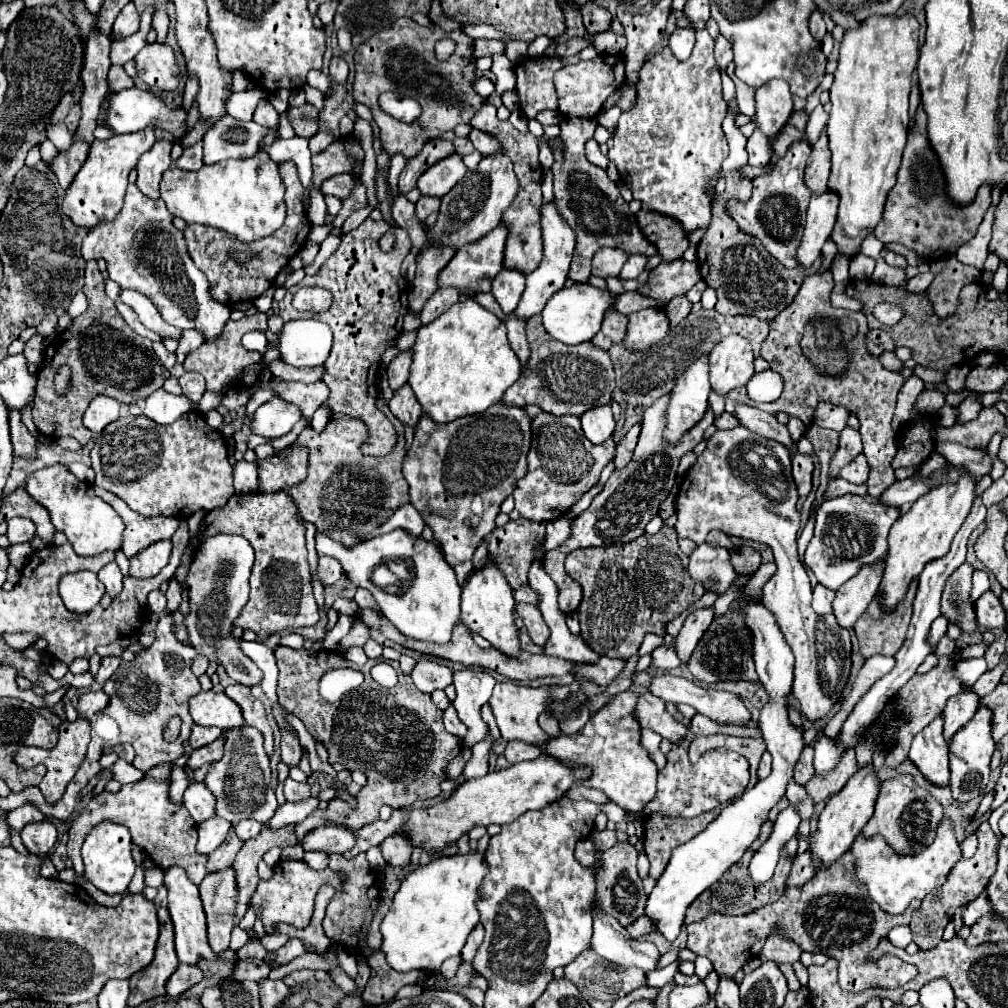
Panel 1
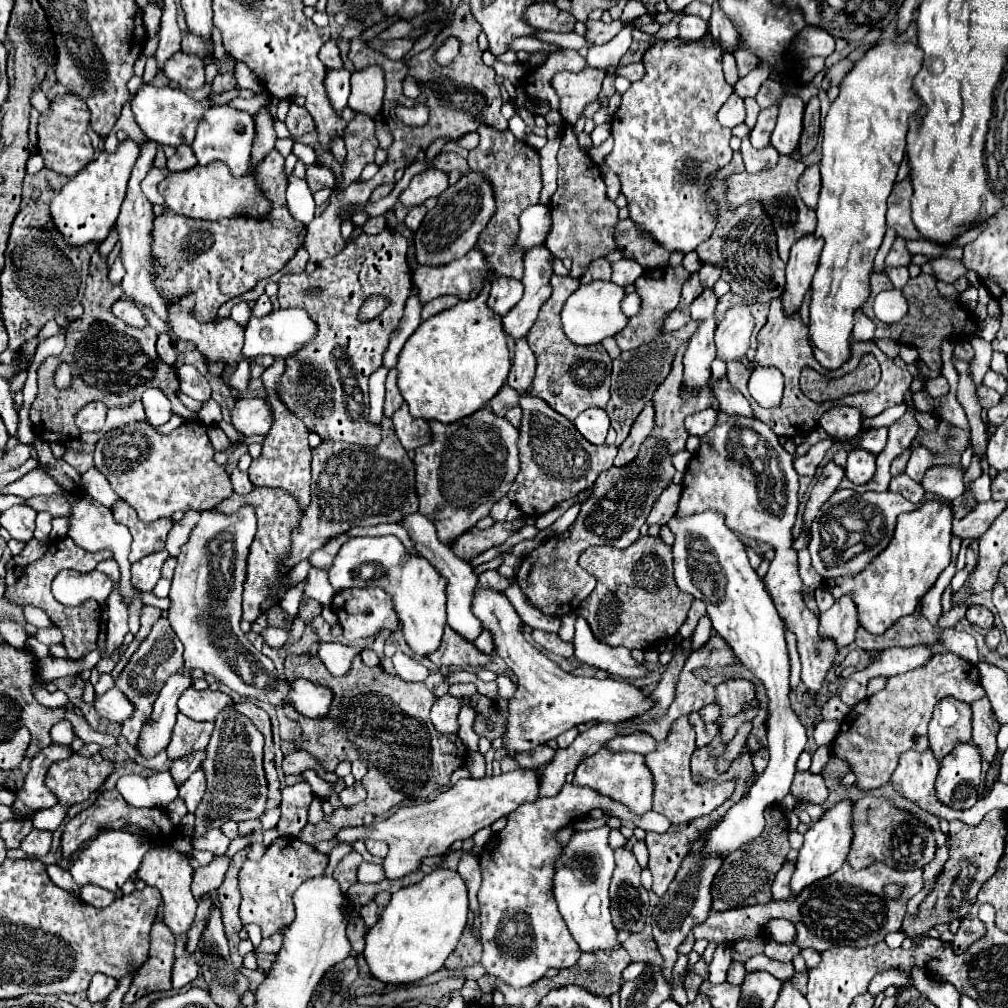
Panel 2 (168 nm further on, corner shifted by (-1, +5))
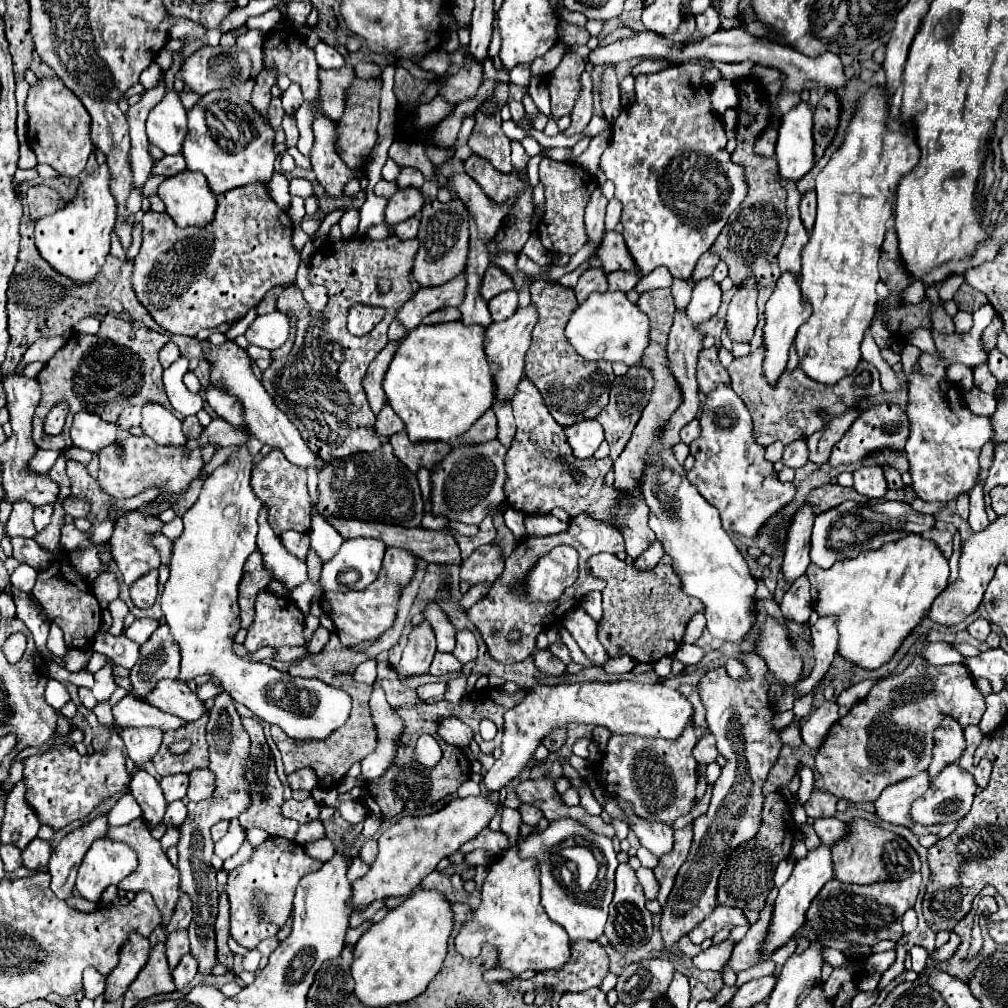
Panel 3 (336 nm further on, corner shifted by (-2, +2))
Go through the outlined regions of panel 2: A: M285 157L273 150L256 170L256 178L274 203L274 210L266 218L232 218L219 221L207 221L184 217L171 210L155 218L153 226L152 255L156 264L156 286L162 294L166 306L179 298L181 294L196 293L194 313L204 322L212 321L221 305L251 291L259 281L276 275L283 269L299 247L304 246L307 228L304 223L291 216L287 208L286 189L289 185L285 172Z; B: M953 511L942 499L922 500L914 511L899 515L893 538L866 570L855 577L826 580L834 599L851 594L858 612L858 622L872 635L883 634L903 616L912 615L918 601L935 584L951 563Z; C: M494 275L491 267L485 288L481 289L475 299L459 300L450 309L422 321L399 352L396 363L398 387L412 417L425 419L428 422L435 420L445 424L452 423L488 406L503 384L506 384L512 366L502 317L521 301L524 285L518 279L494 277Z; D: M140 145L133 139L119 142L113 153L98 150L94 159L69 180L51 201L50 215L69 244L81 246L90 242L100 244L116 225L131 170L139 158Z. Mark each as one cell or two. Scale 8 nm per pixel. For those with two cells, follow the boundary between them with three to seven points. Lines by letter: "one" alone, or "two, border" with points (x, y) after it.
A: one
B: one
C: two, border (494, 277), (490, 281), (490, 291), (486, 302), (501, 318)
D: one

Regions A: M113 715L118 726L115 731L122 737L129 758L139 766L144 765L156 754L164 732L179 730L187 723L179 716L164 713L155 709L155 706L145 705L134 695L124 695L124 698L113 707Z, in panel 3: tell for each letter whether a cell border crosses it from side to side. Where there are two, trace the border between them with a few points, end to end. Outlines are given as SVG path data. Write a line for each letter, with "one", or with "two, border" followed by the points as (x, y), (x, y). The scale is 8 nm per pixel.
A: two, border (118, 728), (150, 726), (163, 732)

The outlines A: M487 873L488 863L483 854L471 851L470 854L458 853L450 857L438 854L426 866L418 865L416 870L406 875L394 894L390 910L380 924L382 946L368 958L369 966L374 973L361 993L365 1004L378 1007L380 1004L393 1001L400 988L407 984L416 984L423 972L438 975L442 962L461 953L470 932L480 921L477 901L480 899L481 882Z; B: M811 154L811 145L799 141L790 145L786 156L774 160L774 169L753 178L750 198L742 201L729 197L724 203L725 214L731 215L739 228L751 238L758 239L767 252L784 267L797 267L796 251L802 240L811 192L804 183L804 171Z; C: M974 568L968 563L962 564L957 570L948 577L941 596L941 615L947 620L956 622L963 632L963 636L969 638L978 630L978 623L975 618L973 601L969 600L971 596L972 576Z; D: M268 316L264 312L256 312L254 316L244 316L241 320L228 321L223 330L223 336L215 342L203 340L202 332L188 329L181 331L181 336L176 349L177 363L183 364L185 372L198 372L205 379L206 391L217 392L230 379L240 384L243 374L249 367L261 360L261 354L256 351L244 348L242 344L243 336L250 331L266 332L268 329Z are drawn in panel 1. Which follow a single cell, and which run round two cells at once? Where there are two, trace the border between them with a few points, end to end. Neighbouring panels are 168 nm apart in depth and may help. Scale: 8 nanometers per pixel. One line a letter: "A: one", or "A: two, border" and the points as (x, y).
A: two, border (381, 949), (385, 961), (397, 971), (423, 971)
B: one
C: one
D: two, border (204, 340), (183, 360), (183, 363)

